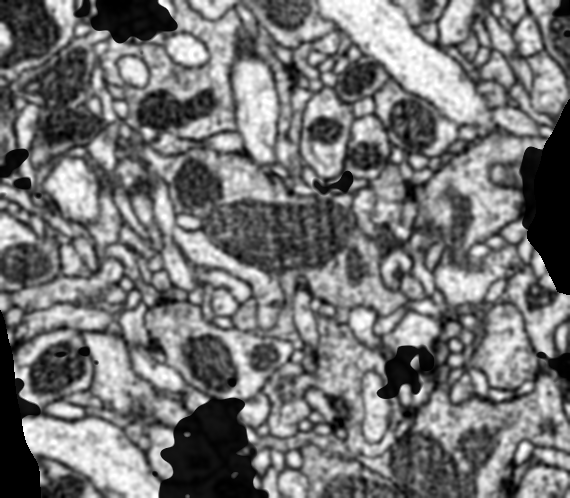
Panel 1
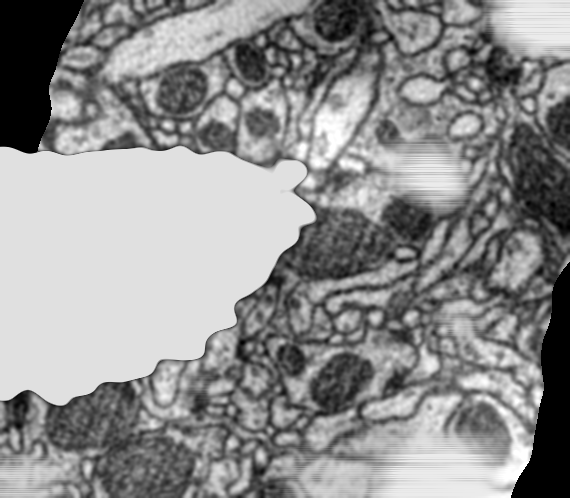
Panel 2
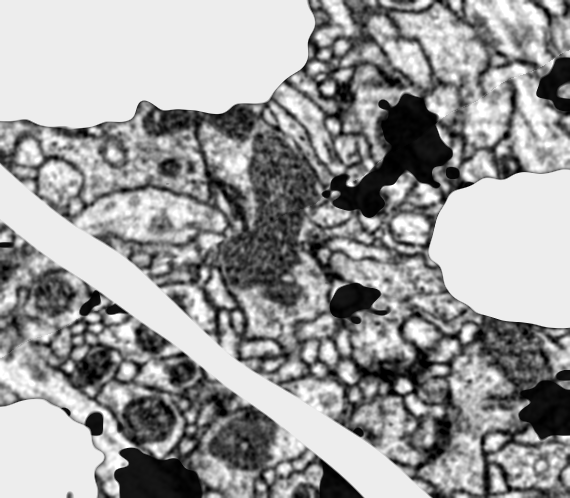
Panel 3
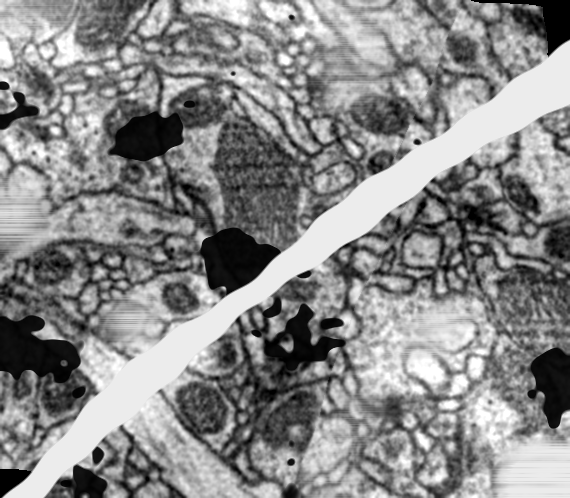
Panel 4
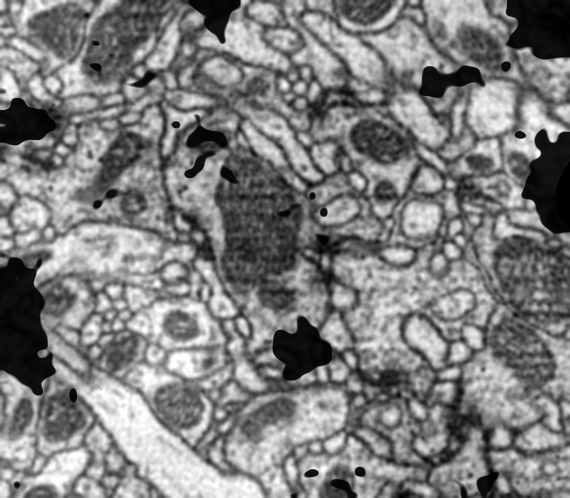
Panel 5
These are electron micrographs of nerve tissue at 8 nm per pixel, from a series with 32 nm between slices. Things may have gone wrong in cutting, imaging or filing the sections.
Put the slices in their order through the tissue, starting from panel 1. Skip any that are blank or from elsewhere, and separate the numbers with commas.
1, 2, 3, 4, 5

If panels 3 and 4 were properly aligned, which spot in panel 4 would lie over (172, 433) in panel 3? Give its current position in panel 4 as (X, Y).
(227, 424)

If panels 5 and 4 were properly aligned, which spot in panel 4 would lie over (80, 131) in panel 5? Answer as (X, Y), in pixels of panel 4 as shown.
(76, 99)

